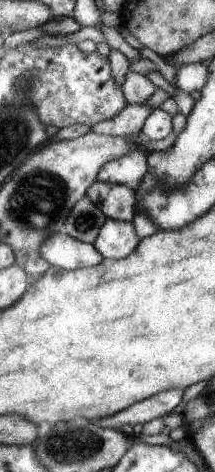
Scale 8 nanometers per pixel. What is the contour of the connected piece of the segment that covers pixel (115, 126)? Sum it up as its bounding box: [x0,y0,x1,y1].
[90,103,153,137]

